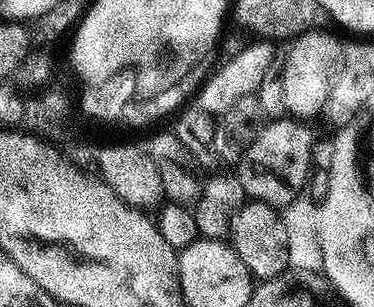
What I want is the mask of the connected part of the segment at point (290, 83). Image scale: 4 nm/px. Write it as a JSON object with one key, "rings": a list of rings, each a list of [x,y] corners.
{"rings":[[[314,28],[298,34],[296,38],[288,43],[289,51],[285,54],[285,67],[279,73],[279,79],[282,82],[284,91],[284,103],[286,105],[286,115],[292,116],[297,120],[308,120],[324,111],[327,104],[327,98],[331,93],[331,84],[335,82],[337,73],[341,68],[343,60],[342,39],[337,39],[335,35],[328,34],[322,28]]]}

